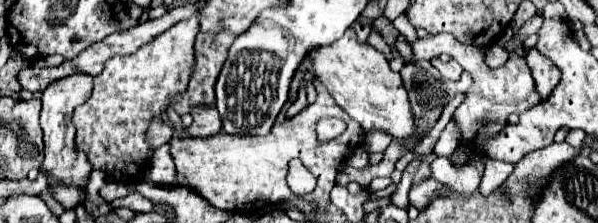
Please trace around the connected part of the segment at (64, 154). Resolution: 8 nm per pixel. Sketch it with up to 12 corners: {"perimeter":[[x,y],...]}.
{"perimeter":[[76,72],[42,94],[48,186],[84,186],[90,164],[74,150],[70,114],[92,94]]}

